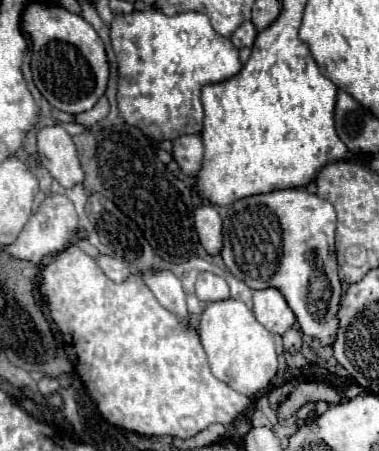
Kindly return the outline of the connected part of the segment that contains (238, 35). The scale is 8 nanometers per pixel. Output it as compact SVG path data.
M243 22L243 24L233 32L231 42L233 42L237 48L241 48L241 46L251 46L251 44L255 42L255 38L257 38L257 30L255 30L253 22Z

